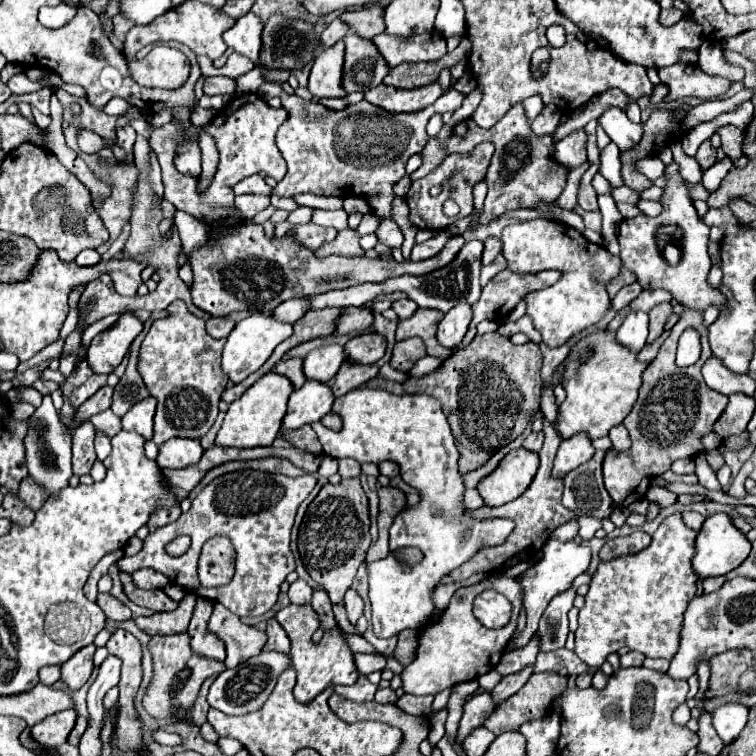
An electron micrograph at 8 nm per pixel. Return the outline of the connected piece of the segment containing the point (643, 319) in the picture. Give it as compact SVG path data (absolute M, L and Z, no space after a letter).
M641 310L629 312L617 330L617 342L631 348L633 352L639 352L647 340L647 324L649 318L645 312Z

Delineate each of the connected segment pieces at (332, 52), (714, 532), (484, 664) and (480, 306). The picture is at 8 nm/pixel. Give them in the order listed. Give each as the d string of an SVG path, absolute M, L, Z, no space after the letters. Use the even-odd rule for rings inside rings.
M339 40L335 46L319 52L313 62L309 76L309 90L315 98L343 98L347 96L341 76L343 76L343 52L345 44Z
M723 512L709 516L697 536L693 568L701 578L723 576L735 570L751 552L751 542Z
M493 576L477 586L469 586L469 588L459 588L447 610L441 614L441 618L437 622L429 622L427 628L421 630L419 634L419 648L417 648L417 658L403 668L401 672L401 680L403 680L403 690L405 694L413 694L413 696L425 696L425 694L437 694L445 688L451 688L455 684L467 682L467 680L477 680L479 676L487 674L491 668L497 666L497 662L501 660L507 642L511 640L515 628L517 628L517 616L519 610L523 606L523 588L517 582L517 578L509 578L509 576ZM483 590L497 590L503 596L509 598L509 602L513 604L513 614L511 614L511 622L501 628L501 630L487 630L485 626L481 626L473 612L473 598L483 592Z
M509 268L499 272L495 278L489 280L489 284L481 292L481 298L473 304L473 320L471 320L469 330L463 338L463 342L459 344L459 348L465 348L473 340L473 336L477 334L475 328L481 320L495 320L495 322L507 320L507 316L511 314L515 304L525 294L555 284L559 280L559 276L561 274L555 270L545 270L539 274L531 274L531 276L519 276L519 274L511 272Z

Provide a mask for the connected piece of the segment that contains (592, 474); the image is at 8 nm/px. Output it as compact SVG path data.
M595 452L595 456L589 462L581 464L565 476L563 506L575 512L575 516L607 518L615 508L611 496L603 486L603 456L605 452Z

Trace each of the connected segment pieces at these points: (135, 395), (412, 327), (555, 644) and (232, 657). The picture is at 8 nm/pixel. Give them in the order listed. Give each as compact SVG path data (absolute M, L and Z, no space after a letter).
M149 319L144 322L144 329L139 334L139 338L131 344L131 352L129 352L129 366L125 370L125 376L119 380L119 384L115 386L115 392L113 392L113 406L111 410L121 418L125 416L125 412L139 400L143 400L145 396L149 396L143 380L139 378L139 372L135 370L135 362L137 362L137 348L139 348L139 342L143 340L143 336L147 334L153 319Z
M419 308L411 318L401 320L397 326L397 340L407 340L411 336L419 336L425 342L427 353L445 360L451 355L451 349L447 349L437 342L437 324L441 322L443 312L439 310L427 310Z
M583 573L577 576L573 581L571 590L557 594L549 606L545 608L539 628L537 628L537 636L539 640L539 652L553 652L565 646L567 634L569 634L569 624L567 624L567 612L573 606L573 598L575 591L584 584L589 584L592 575Z
M223 604L213 606L209 630L225 642L225 648L227 648L225 666L227 668L235 668L237 664L259 654L267 642L267 634L263 630L243 624Z

